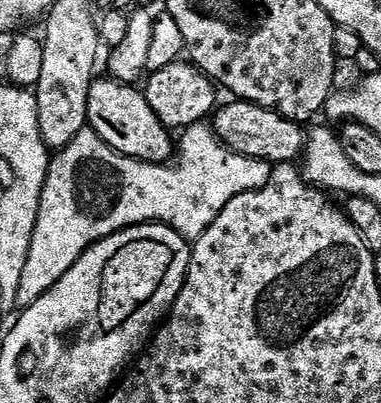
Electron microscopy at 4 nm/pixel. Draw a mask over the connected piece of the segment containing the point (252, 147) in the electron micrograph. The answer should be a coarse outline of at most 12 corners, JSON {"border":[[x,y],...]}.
{"border":[[232,100],[214,114],[229,150],[292,164],[306,149],[301,123]]}

